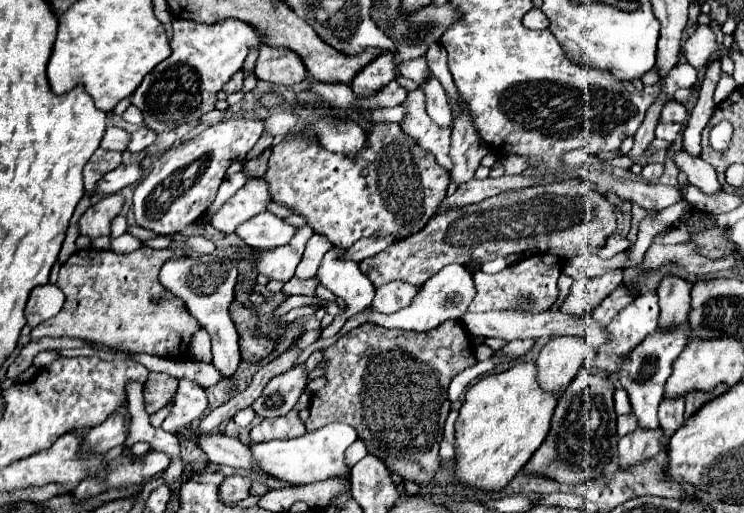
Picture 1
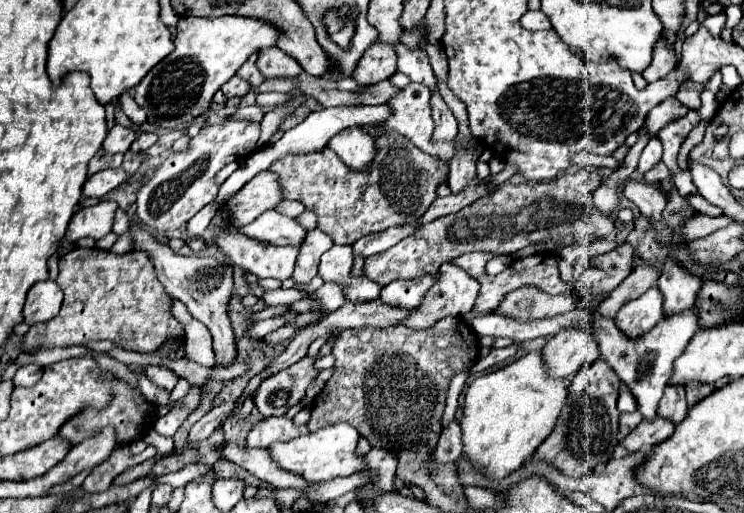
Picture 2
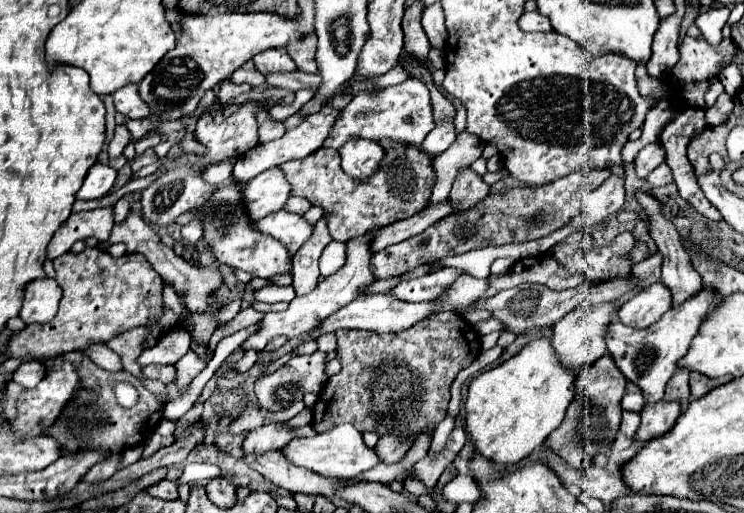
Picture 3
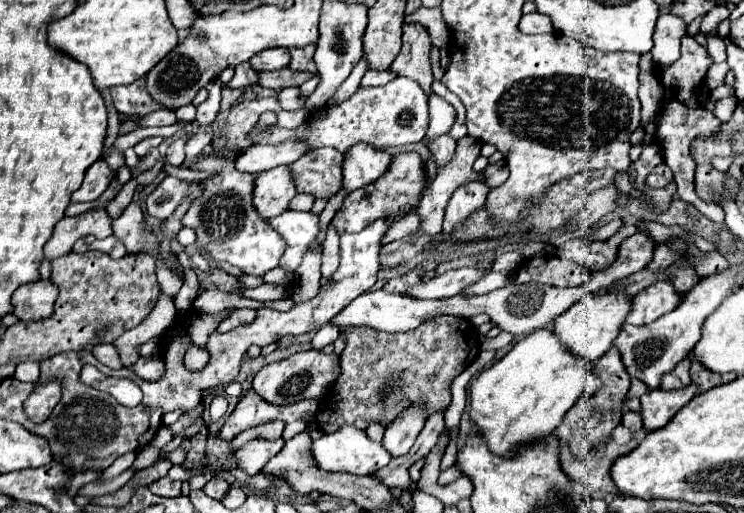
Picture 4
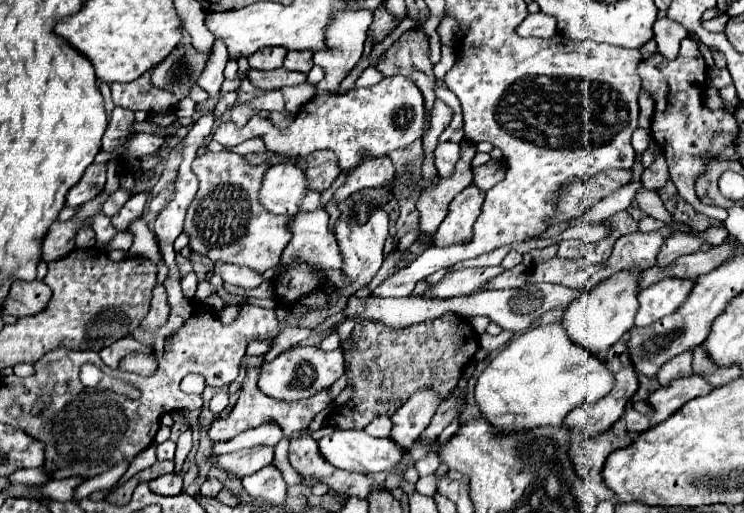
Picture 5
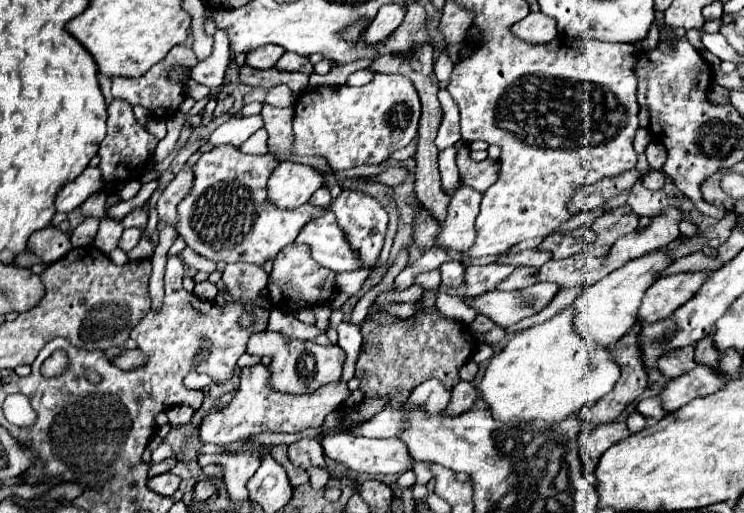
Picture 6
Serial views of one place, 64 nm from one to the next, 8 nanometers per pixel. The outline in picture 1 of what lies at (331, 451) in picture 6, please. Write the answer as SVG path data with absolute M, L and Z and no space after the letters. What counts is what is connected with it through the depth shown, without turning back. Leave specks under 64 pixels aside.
M328 424L320 430L306 432L304 436L292 438L292 440L270 440L262 444L248 444L252 452L254 466L264 474L272 476L278 480L284 480L292 486L302 486L302 484L312 484L318 480L328 480L334 476L346 476L350 470L346 470L344 464L344 452L346 448L356 442L356 432L348 424Z

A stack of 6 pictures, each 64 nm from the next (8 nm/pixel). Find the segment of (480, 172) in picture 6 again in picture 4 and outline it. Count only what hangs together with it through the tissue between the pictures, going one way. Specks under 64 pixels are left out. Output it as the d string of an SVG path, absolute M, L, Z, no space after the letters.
M500 160L498 164L492 164L492 166L488 166L488 168L486 168L482 174L484 174L484 178L486 178L486 184L488 184L490 188L502 186L502 184L506 182L506 178L508 178L506 162L504 162L504 160Z

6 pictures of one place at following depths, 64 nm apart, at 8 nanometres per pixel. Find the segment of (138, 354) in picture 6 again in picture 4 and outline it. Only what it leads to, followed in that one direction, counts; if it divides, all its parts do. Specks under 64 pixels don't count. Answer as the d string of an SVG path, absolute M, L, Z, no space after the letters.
M140 358L130 370L134 370L144 380L160 380L164 376L164 362L152 358Z

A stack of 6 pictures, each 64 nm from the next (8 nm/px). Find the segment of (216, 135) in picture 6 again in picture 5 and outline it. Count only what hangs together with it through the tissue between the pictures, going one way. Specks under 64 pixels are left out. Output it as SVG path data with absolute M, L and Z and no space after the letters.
M390 76L384 78L382 82L368 86L368 88L354 88L346 94L332 94L332 96L322 96L322 98L312 98L308 104L304 104L300 108L300 112L296 114L296 120L288 126L288 128L276 128L272 122L254 116L246 128L238 130L230 120L220 124L216 128L216 132L212 134L212 138L224 146L236 146L242 144L244 140L250 138L262 138L268 150L274 152L286 152L290 156L306 156L312 154L316 150L332 150L338 156L338 166L342 170L352 168L356 162L360 162L360 158L366 156L386 156L390 150L396 148L404 148L408 144L412 144L414 140L422 138L424 134L424 124L426 124L426 108L424 108L424 98L418 90L418 86L406 78L406 76Z

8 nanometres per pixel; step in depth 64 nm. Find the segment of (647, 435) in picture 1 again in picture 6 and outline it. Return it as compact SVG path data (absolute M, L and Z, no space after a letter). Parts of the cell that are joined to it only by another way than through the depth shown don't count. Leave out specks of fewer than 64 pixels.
M696 366L688 374L682 374L678 378L672 378L664 390L660 392L662 398L662 410L666 414L682 408L684 404L692 402L698 396L708 396L716 390L720 390L726 384L724 378L718 378L714 370L708 370L706 366Z

